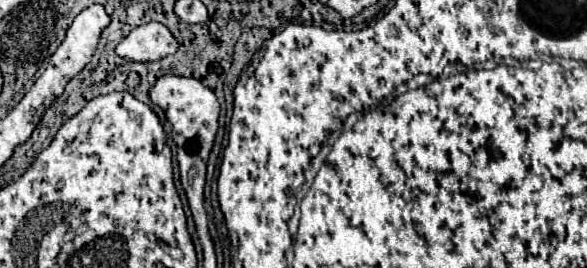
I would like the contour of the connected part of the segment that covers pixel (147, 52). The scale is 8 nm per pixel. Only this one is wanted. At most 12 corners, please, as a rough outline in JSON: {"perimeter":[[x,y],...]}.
{"perimeter":[[160,22],[134,28],[116,54],[156,62],[178,50]]}

